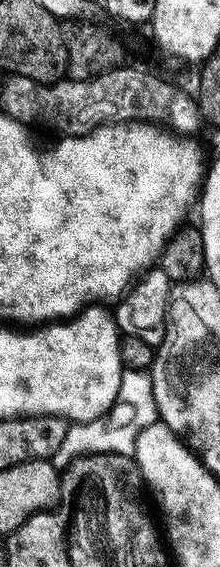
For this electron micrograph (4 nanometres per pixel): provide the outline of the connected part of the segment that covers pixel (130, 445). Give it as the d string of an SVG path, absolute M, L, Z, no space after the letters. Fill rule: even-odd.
M123 371L118 397L115 398L113 406L100 418L71 423L68 434L64 434L64 443L53 456L52 463L61 470L76 458L87 456L90 452L111 452L133 457L142 432L157 420L158 407L149 375L145 371Z

